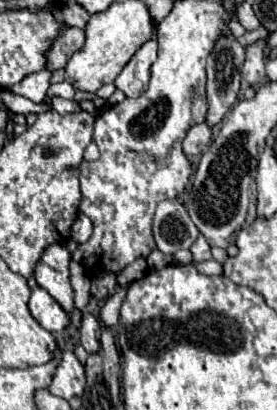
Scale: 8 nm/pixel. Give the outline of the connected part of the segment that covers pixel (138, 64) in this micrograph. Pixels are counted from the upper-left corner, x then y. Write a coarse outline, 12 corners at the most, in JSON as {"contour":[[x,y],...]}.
{"contour":[[157,37],[141,45],[115,79],[127,97],[147,89]]}

